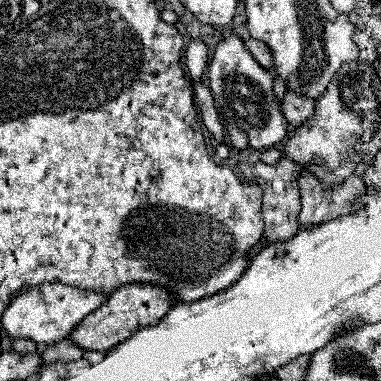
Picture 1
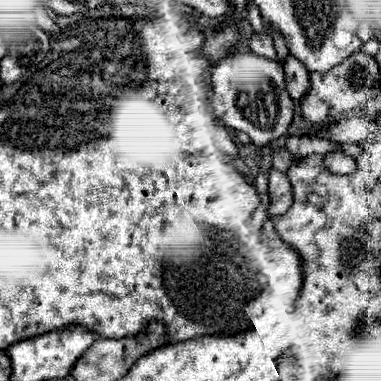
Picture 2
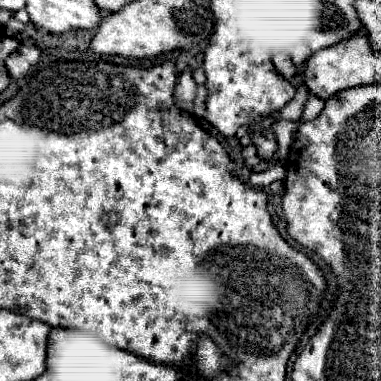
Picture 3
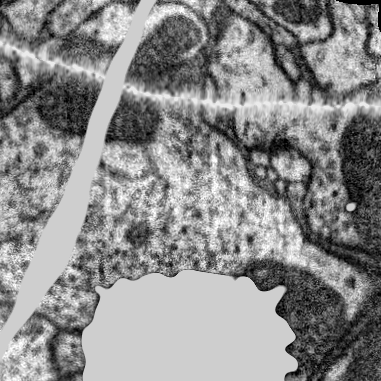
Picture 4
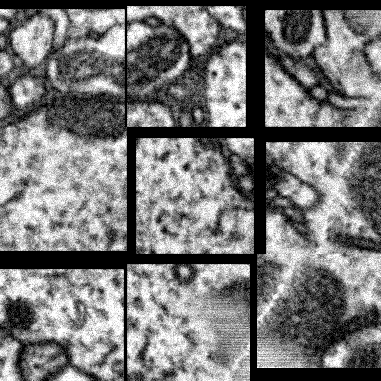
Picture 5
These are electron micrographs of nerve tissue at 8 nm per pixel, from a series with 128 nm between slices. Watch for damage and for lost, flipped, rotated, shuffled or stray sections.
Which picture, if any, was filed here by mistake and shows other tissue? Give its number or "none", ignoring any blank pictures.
none

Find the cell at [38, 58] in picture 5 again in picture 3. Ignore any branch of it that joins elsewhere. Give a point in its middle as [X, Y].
[60, 3]

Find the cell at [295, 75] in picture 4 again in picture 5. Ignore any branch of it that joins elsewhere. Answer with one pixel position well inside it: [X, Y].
[297, 69]

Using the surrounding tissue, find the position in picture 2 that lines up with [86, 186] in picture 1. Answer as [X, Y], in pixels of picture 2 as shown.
[102, 216]

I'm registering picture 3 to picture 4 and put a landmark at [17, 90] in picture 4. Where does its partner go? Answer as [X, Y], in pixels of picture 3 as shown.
[11, 90]

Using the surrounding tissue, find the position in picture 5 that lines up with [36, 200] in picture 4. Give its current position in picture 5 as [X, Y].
[33, 204]

